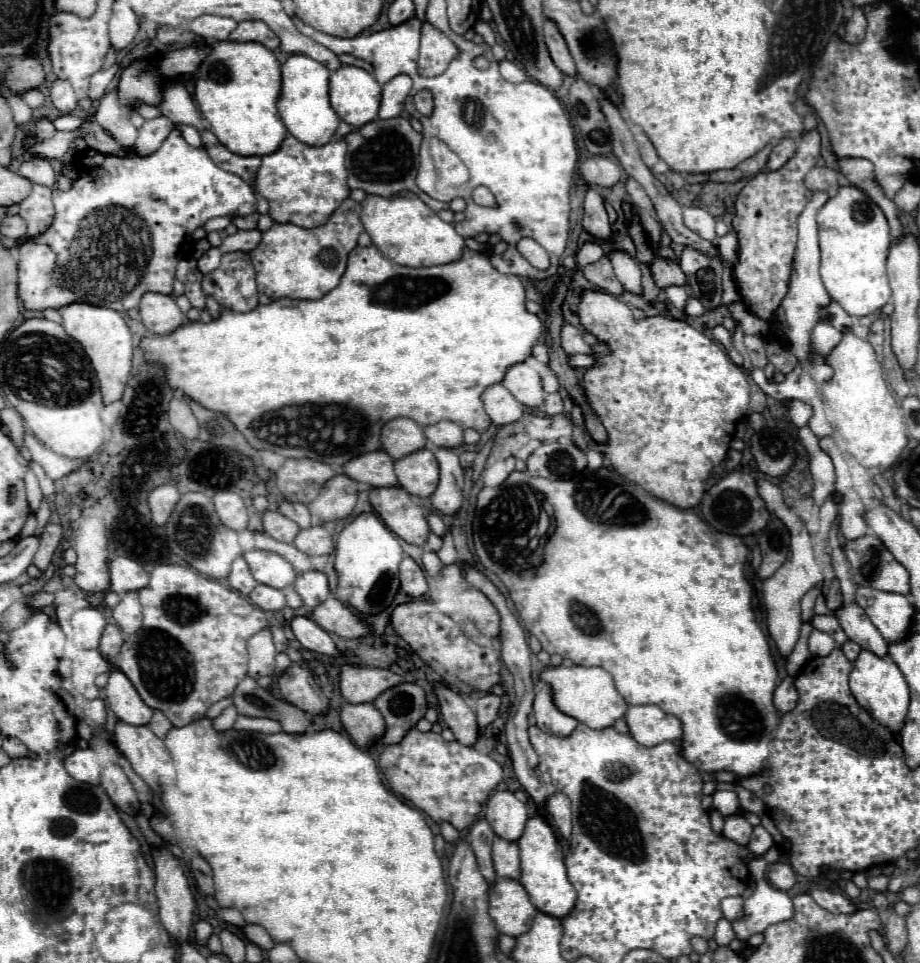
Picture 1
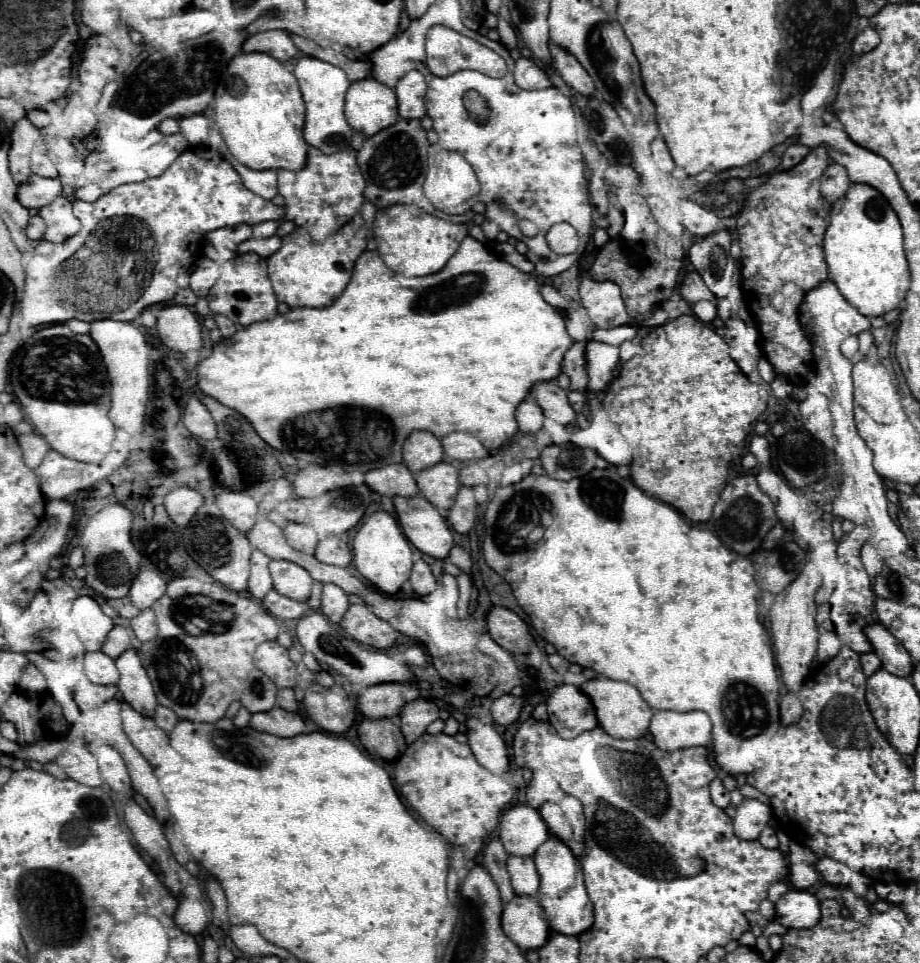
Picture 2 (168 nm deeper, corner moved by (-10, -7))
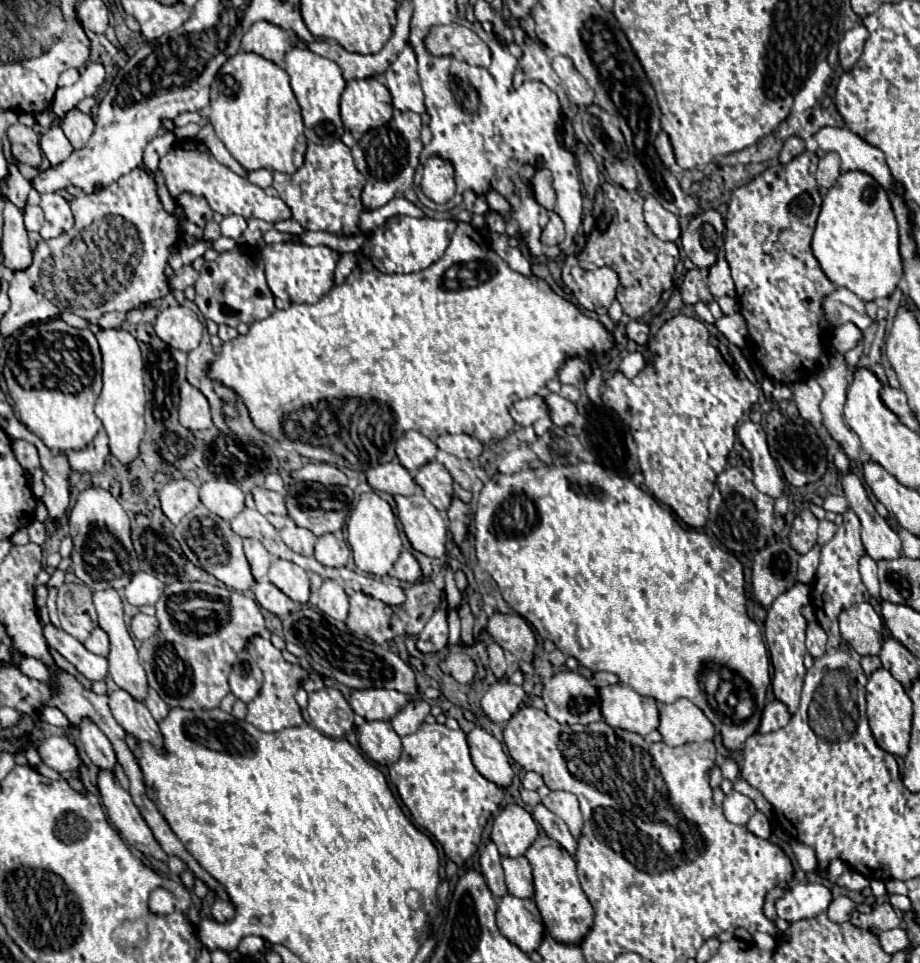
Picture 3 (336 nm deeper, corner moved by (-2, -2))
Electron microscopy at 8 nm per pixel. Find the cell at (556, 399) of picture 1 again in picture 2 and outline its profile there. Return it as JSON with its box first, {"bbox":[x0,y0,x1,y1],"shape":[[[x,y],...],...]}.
{"bbox":[567,391,585,413],"shape":[[[569,391],[567,393],[567,399],[569,399],[569,405],[573,407],[573,411],[575,413],[581,413],[583,403],[585,403],[585,393],[583,391]]]}

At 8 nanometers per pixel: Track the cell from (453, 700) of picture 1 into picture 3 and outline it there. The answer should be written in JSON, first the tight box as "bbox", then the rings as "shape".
{"bbox":[467,726,514,788],"shape":[[[475,726],[467,734],[467,740],[469,740],[469,748],[471,748],[471,760],[477,768],[477,772],[483,778],[487,778],[489,782],[497,784],[499,788],[509,788],[514,771],[511,770],[507,754],[503,752],[502,743],[497,742],[481,726]]]}

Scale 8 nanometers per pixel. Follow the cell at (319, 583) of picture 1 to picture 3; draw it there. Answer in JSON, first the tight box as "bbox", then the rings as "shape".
{"bbox":[317,580,349,620],"shape":[[[325,580],[325,584],[319,590],[319,604],[317,608],[335,618],[335,620],[345,620],[349,616],[349,598],[343,590],[341,584],[337,584],[335,580]]]}

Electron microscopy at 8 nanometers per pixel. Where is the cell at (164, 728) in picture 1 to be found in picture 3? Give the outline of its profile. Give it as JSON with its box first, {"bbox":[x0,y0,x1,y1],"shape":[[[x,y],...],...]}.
{"bbox":[145,688,169,722],"shape":[[[149,688],[149,692],[147,692],[145,706],[151,710],[151,714],[153,714],[153,718],[155,718],[157,722],[163,720],[163,716],[167,716],[167,712],[169,712],[169,706],[159,698],[159,694],[157,694],[153,688]]]}

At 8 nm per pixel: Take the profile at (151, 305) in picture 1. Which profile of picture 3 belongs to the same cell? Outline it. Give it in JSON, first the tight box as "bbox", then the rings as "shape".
{"bbox":[155,306,203,352],"shape":[[[171,306],[159,312],[155,322],[155,332],[169,346],[183,352],[191,352],[201,342],[203,324],[191,308]]]}

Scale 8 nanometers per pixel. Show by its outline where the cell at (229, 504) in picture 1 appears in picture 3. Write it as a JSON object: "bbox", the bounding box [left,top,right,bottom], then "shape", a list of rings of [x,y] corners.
{"bbox":[199,478,245,522],"shape":[[[227,478],[203,482],[199,490],[199,498],[207,510],[211,510],[213,514],[217,514],[219,518],[227,522],[245,508],[243,492]]]}

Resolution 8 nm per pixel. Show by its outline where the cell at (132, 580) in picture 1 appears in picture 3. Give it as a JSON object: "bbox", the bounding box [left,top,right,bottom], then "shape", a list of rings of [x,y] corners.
{"bbox":[123,572,165,606],"shape":[[[137,572],[131,578],[131,584],[123,590],[123,596],[133,606],[155,606],[155,602],[163,596],[163,590],[165,584],[159,578],[147,572]]]}

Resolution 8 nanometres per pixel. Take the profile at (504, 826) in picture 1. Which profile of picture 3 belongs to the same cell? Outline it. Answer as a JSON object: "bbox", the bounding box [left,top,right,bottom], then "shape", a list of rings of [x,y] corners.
{"bbox":[491,804,539,858],"shape":[[[517,804],[507,806],[493,822],[491,840],[495,842],[501,858],[517,858],[537,840],[539,826],[527,810]]]}

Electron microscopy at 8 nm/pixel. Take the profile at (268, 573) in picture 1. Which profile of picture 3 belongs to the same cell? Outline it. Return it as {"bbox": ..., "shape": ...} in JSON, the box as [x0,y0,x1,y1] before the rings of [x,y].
{"bbox":[269,560,311,604],"shape":[[[273,560],[271,570],[269,570],[269,580],[281,590],[285,592],[293,602],[297,604],[307,604],[309,596],[311,596],[311,588],[309,588],[309,572],[299,568],[297,564],[289,562],[289,560]]]}

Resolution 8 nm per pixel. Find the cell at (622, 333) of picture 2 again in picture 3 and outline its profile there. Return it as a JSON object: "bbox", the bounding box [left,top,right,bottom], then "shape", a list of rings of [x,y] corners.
{"bbox":[627,320,649,346],"shape":[[[631,320],[627,324],[627,336],[641,344],[641,346],[647,346],[649,344],[649,326],[645,322],[639,322],[639,320]]]}

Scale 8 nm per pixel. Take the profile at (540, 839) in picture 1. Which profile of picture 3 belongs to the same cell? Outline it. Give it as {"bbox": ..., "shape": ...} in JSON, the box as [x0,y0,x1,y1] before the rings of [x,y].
{"bbox":[525,836,593,946],"shape":[[[542,836],[527,850],[525,856],[533,868],[533,884],[535,884],[533,900],[541,912],[547,932],[561,944],[579,946],[593,926],[593,908],[579,886],[573,856],[569,856],[567,851],[560,848],[553,839]]]}

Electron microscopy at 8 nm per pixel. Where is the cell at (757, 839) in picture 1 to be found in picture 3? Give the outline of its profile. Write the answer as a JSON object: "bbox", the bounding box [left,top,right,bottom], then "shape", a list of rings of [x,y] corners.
{"bbox":[747,810,771,838],"shape":[[[759,810],[749,818],[747,828],[749,828],[755,836],[759,836],[759,838],[771,838],[771,822],[769,822],[769,818],[767,818],[763,812],[759,812]]]}

